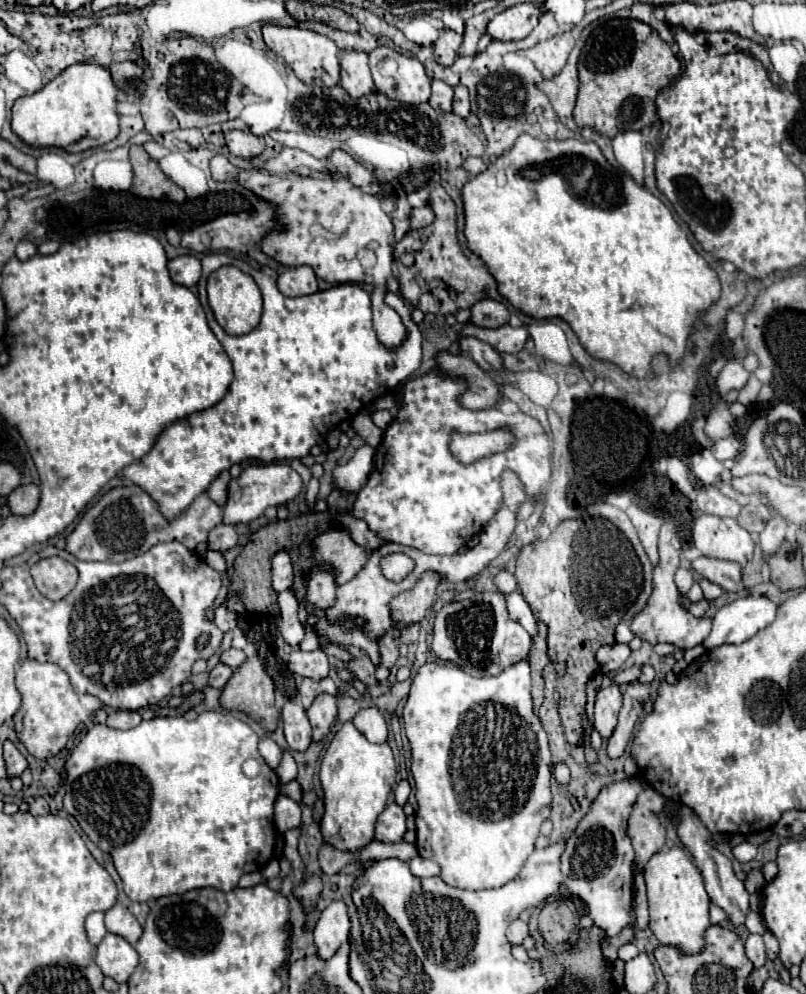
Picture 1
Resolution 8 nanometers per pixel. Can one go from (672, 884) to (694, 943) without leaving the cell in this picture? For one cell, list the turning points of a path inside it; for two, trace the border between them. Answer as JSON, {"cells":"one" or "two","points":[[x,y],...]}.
{"cells":"one","points":[[682,910]]}

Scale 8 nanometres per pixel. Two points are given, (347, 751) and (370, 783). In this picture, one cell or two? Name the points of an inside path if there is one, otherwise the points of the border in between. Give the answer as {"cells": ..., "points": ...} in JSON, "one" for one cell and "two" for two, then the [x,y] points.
{"cells":"one","points":[[358,769]]}

